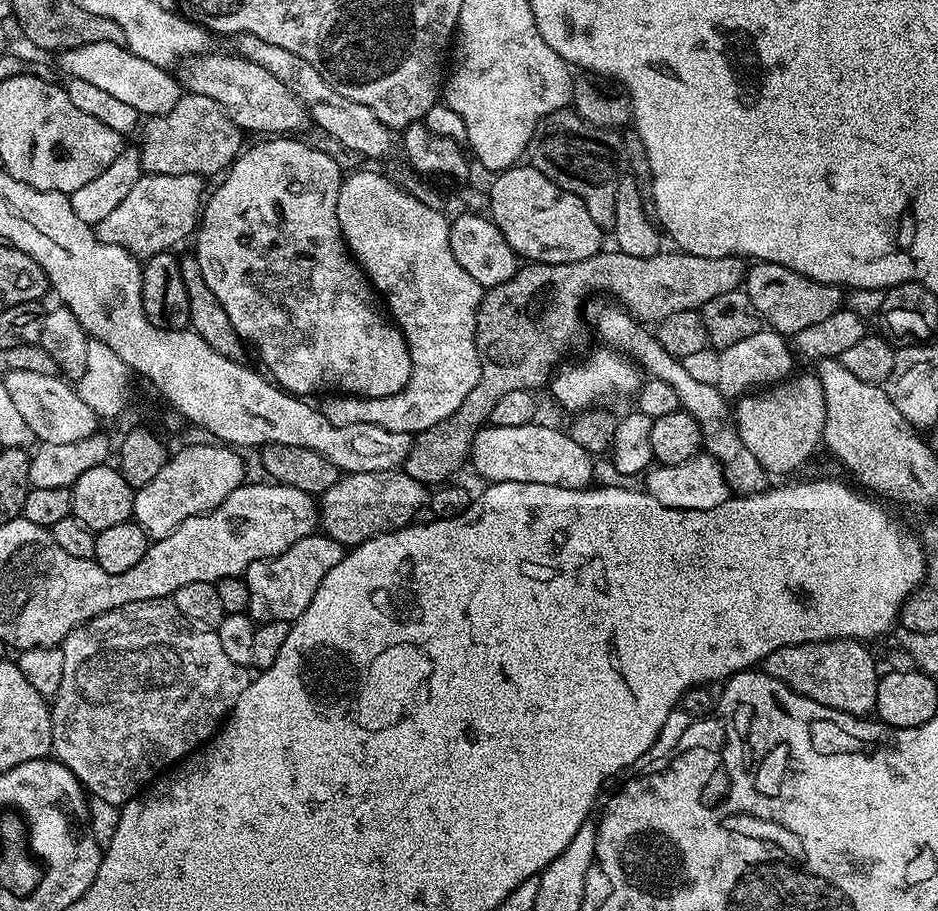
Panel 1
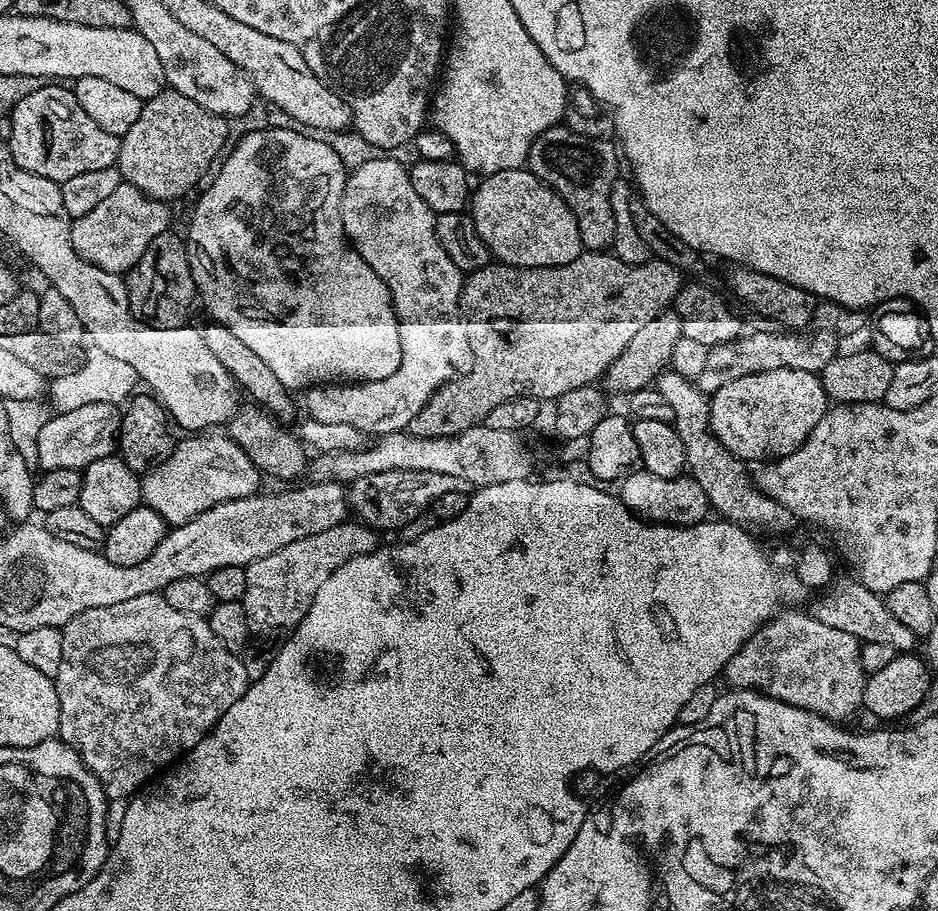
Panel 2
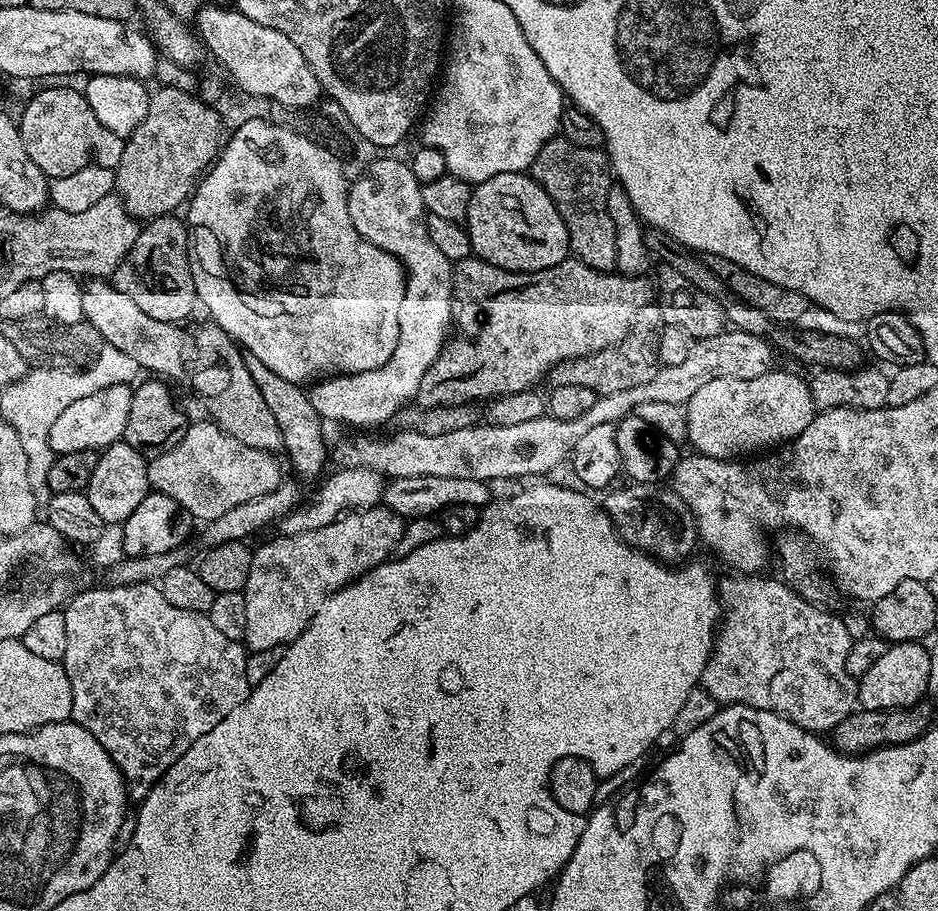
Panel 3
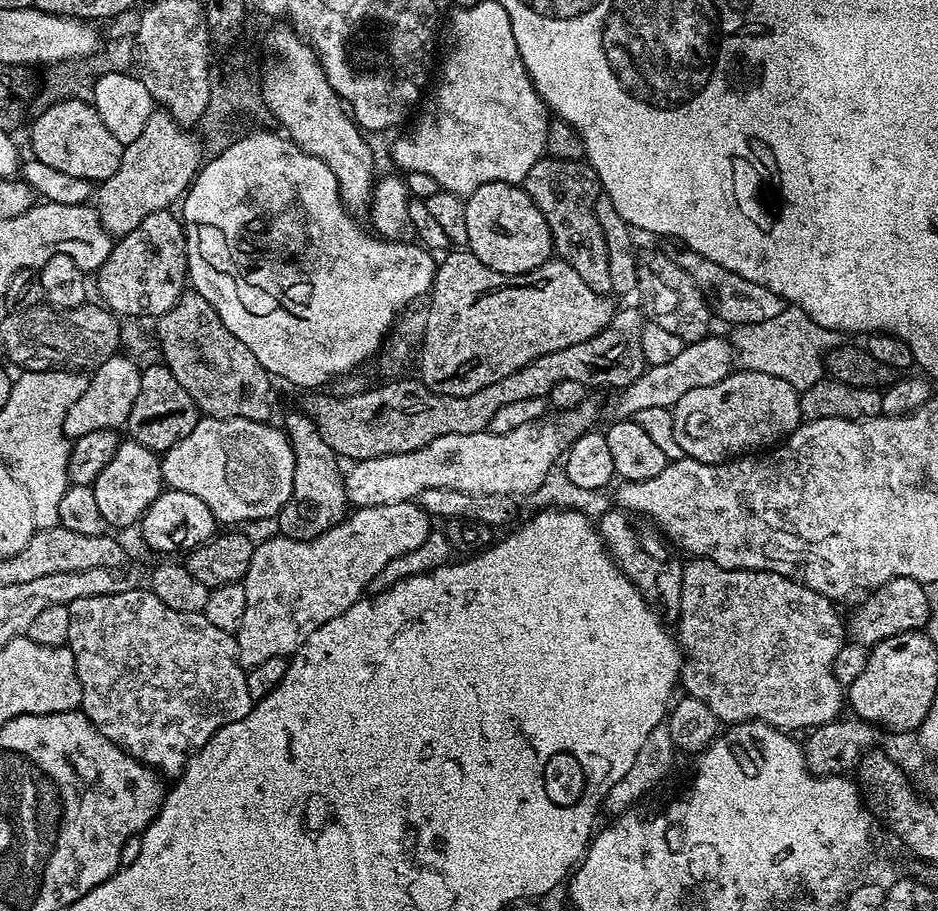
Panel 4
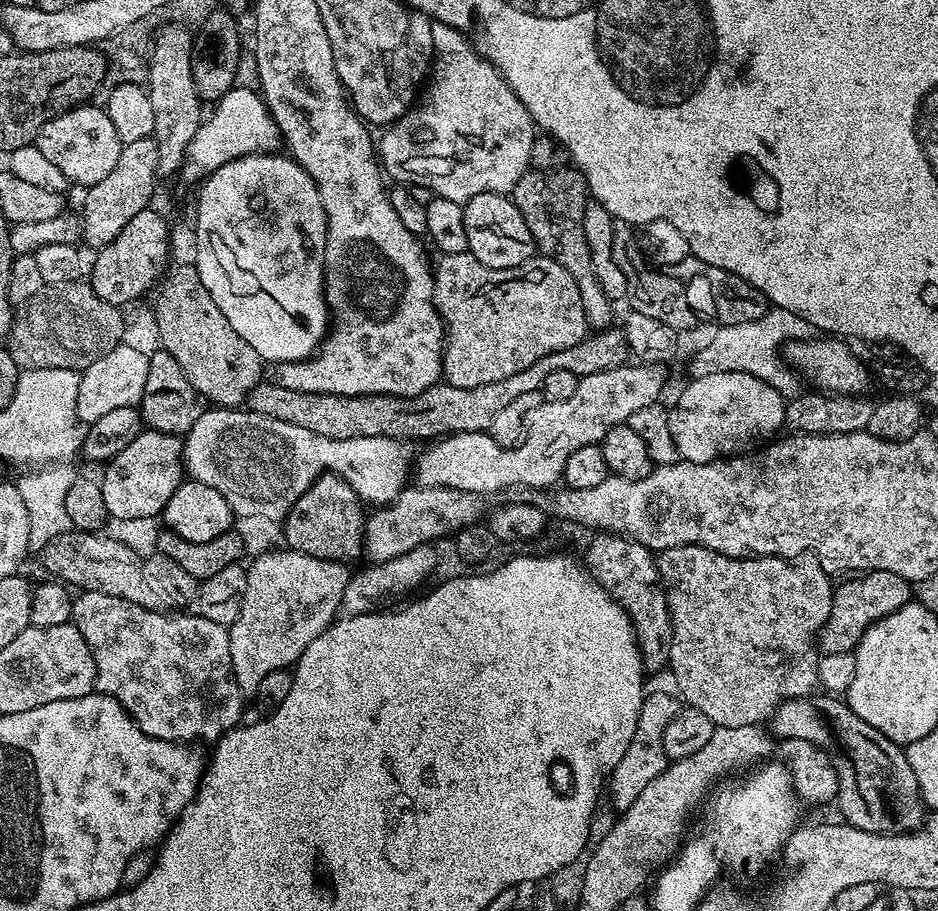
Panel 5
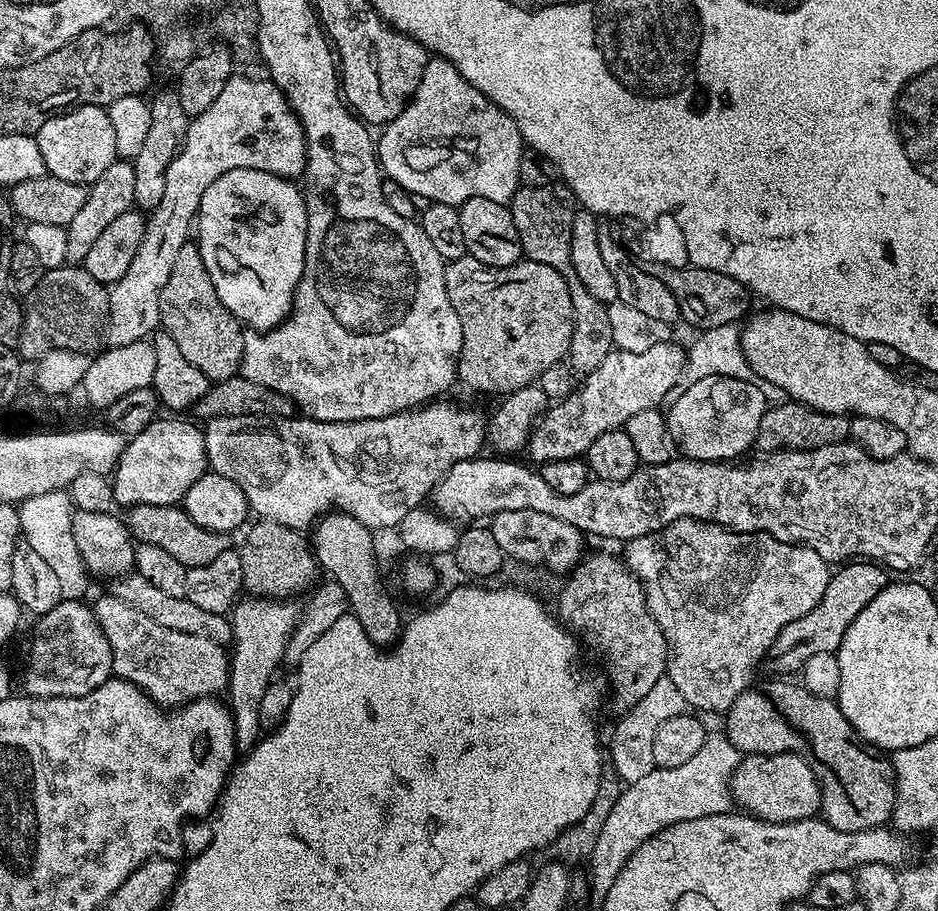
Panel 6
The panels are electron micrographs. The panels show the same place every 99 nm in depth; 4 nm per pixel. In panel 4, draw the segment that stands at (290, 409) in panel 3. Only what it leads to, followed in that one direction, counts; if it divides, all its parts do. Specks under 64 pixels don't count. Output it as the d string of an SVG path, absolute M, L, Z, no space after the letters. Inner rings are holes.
M302 410L290 413L282 421L282 427L294 450L294 486L286 506L276 517L277 531L295 540L310 540L340 523L349 511L344 472L338 466L336 452L323 442L313 420Z

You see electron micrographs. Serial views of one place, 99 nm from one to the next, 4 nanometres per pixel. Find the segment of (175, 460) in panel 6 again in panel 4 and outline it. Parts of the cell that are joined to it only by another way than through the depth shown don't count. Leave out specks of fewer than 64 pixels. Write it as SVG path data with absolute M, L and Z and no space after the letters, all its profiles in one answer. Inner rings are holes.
M128 438L121 443L118 454L110 458L106 470L102 470L102 474L98 474L96 481L90 485L98 507L102 509L102 518L106 518L106 522L113 529L128 528L131 524L133 527L148 509L150 502L154 502L154 498L160 496L165 487L160 462L161 457L157 453Z

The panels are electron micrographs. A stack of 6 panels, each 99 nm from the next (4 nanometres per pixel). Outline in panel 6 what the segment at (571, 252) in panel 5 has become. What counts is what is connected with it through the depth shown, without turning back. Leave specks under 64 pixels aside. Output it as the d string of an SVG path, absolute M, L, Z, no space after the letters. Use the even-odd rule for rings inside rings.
M563 182L529 188L521 186L512 196L510 207L514 226L518 226L521 253L534 262L554 266L554 270L566 278L572 295L572 337L566 359L577 377L586 377L602 366L602 358L614 350L614 345L610 334L608 305L598 302L598 298L594 298L594 294L590 294L590 290L578 282L578 274L574 274L574 266L570 262L570 226L578 210L576 195Z

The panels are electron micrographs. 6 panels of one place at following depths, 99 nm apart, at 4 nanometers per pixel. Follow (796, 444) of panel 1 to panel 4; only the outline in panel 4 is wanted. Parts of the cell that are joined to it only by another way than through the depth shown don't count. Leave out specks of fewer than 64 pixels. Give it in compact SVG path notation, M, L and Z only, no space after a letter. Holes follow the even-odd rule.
M736 370L713 386L690 390L672 409L674 436L685 457L707 464L727 463L730 459L771 447L780 439L786 438L802 422L800 395L796 388L780 378L770 374L758 374L757 371Z

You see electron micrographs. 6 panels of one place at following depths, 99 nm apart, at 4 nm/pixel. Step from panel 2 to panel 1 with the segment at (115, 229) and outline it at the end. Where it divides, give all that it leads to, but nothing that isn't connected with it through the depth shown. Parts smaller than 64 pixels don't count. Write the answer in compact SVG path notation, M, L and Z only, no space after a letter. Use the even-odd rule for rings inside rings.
M141 174L138 182L134 182L130 194L122 198L122 202L102 222L94 225L96 237L107 244L117 244L137 258L147 258L175 249L175 244L180 244L184 239L195 233L199 222L202 205L206 199L206 188L204 192L205 177L194 174Z

